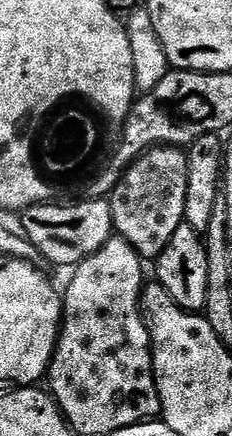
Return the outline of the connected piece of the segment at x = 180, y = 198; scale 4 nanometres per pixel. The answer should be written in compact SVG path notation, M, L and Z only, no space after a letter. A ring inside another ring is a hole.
M156 146L147 150L122 171L122 179L108 195L114 234L123 238L144 260L156 260L172 240L176 228L186 221L188 200L187 151L177 146Z

